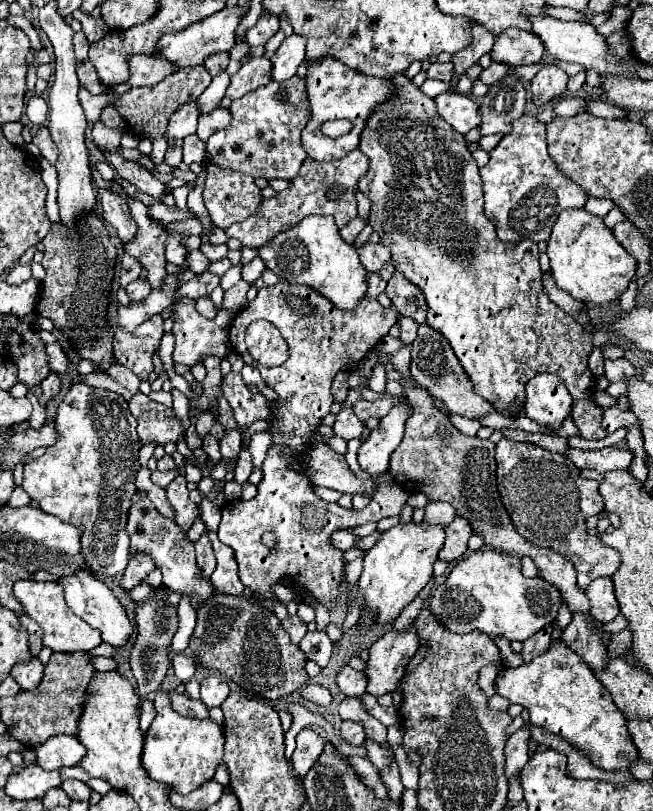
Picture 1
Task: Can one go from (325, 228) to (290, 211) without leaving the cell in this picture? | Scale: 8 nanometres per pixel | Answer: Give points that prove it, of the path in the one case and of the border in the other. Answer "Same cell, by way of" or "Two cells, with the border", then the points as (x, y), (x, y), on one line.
Two cells, with the border (258, 249), (271, 242), (272, 238), (275, 238), (278, 234), (296, 226), (306, 216), (320, 215), (332, 217), (339, 229)

